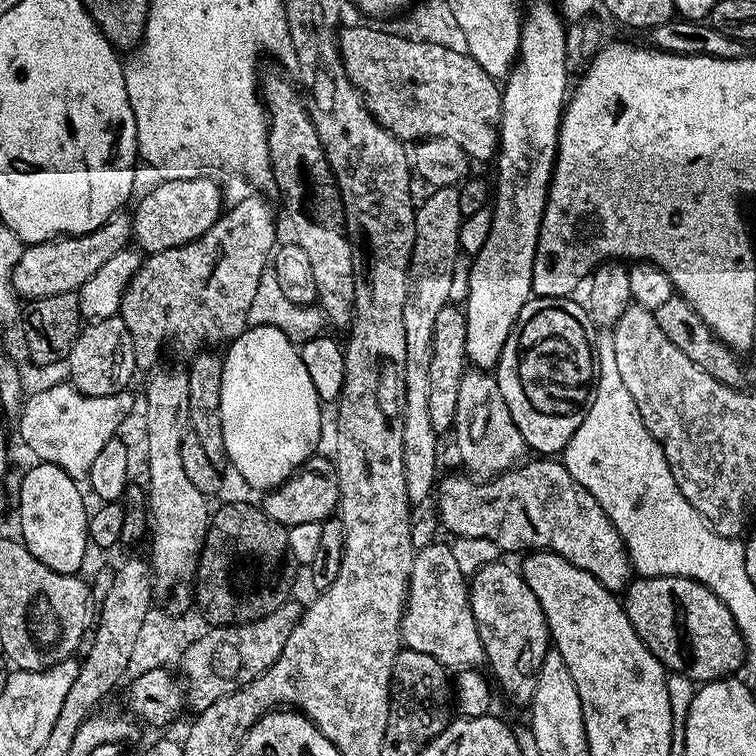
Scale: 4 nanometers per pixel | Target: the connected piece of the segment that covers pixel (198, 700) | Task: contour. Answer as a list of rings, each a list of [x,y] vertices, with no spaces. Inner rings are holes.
[[[283,603],[269,616],[209,627],[196,642],[186,646],[180,655],[178,667],[182,677],[183,699],[188,708],[193,708],[193,713],[204,712],[214,706],[216,700],[226,698],[238,689],[246,687],[274,663],[287,636],[300,620],[301,605],[292,603]]]

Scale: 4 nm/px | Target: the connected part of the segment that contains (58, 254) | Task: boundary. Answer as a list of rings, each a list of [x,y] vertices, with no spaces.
[[[121,210],[116,212],[98,230],[88,232],[85,236],[77,238],[57,238],[49,240],[46,244],[32,244],[25,247],[24,253],[12,271],[12,289],[17,297],[31,302],[50,298],[54,294],[76,292],[90,274],[98,269],[114,254],[129,247],[132,240],[132,212]]]

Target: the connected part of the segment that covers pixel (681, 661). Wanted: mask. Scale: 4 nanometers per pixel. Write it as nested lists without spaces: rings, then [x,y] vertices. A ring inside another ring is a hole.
[[[654,576],[637,579],[631,585],[631,592],[632,597],[626,600],[630,622],[650,654],[654,654],[654,658],[658,658],[658,662],[669,673],[685,676],[693,682],[711,682],[731,677],[743,666],[746,645],[740,628],[734,622],[728,607],[718,598],[718,594],[711,592],[702,582],[685,576]]]

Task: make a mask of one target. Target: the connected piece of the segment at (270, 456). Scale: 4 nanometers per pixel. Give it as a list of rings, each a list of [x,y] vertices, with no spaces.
[[[249,327],[237,340],[227,345],[220,369],[220,417],[222,438],[226,442],[229,465],[252,488],[271,490],[295,476],[309,463],[320,440],[322,401],[303,365],[297,345],[277,328]]]

